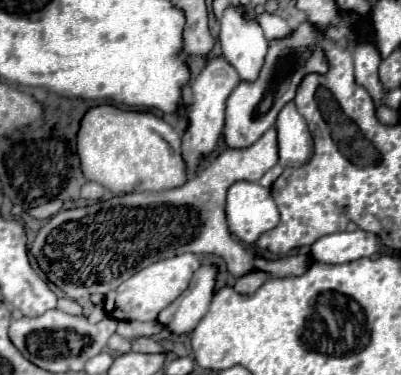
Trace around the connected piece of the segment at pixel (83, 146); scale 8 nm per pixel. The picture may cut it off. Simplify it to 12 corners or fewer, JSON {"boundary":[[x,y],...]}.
{"boundary":[[99,105],[77,135],[81,171],[115,195],[187,181],[181,133]]}

